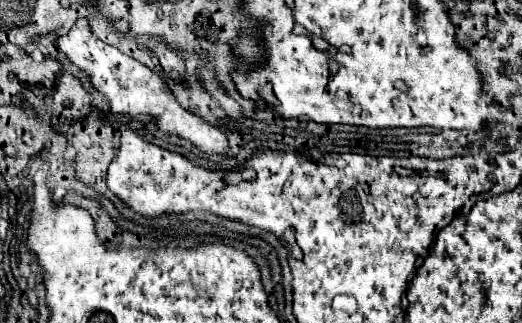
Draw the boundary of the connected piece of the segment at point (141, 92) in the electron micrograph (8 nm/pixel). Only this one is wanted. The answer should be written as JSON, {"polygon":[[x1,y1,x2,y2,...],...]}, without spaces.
{"polygon":[[78,18,74,22,74,26,70,28,70,32,66,36,58,38,58,48,66,52,66,56,72,60,72,64,80,66,82,70,86,70,90,74,92,86,110,98,110,110,114,114,158,116,158,128,162,132,178,134,182,138,190,140,192,144,200,146,204,152,218,152,218,154,228,152,226,134,222,134,216,126,208,124,200,116,192,118,194,114,190,114,186,108,182,108,176,102,176,98,170,92,170,88,166,86,166,82,158,74,154,74,150,68,146,68,138,60,122,54,118,48,102,42,100,38,96,38,90,28,88,18]]}

